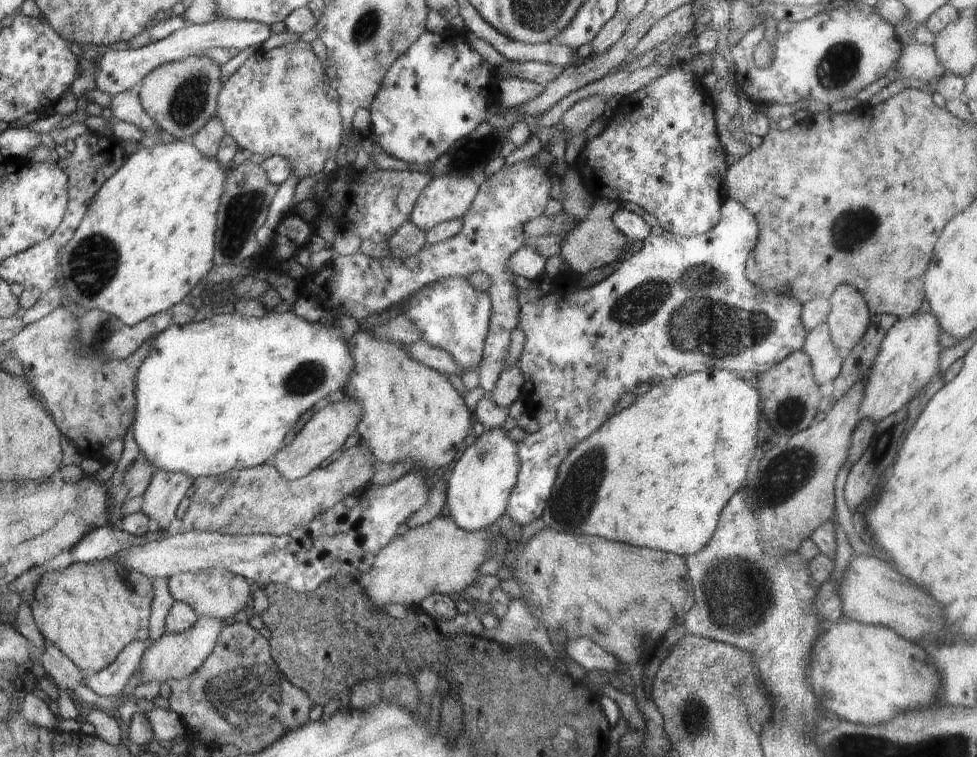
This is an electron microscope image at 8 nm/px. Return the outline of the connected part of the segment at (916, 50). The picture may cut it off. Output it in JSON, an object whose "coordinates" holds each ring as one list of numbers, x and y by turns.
{"coordinates":[[913,42,902,47,897,66,890,74,893,80,918,79,935,83,946,74,946,68,934,54,932,46,920,45]]}

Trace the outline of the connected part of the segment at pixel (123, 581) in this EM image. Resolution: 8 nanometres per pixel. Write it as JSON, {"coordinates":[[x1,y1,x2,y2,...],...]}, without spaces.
{"coordinates":[[88,556,81,558,59,572,46,572,33,592,32,614,45,642,56,646,66,654,82,672,98,673,114,663,116,656,132,642,147,642,150,639,150,616,154,602,154,580,128,566,122,560,105,559,92,562]]}

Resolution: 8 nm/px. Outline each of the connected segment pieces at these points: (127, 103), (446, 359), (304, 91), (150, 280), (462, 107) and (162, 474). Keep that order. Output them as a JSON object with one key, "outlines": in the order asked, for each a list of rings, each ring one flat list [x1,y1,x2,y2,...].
{"outlines":[[[137,89,125,91,110,98,113,119,133,124,144,132,143,136,152,136,160,132,156,122,142,109]],[[426,341,410,344,405,349,408,356,445,375,457,374,462,376,464,374,463,368,459,367,457,360,453,356,448,356,448,352,444,352,440,348,430,346]],[[301,40,268,52,258,50,222,84,215,116,222,122,225,134,230,135,242,150,264,157,282,156,290,162,290,174,300,179,316,176,323,173,328,159,336,157,344,133,337,90,333,84,324,82,325,72,311,44]],[[175,140,170,144,156,145,150,148,140,147,100,186,95,199,91,202,92,210,87,210,88,218,84,218,84,226,80,226,80,234,76,234,76,238,71,239,72,246,68,246,68,250,61,251,60,268,63,292,86,311,102,310,104,313,122,320,130,327,139,325,141,321,156,316,160,312,170,310,172,306,182,302,188,294,195,291,197,286,201,286,203,279,213,268,217,211,225,185,226,172,223,166,217,163,215,158,204,158,189,140]],[[449,26,440,34,425,31,423,34,420,34,419,38,416,38,416,42,414,42,414,44,408,48,408,51,402,54,396,62,390,66,388,72,386,72,386,76,384,76,384,80,382,80,380,84,380,90,378,90,372,105,369,107,370,117,372,118,370,134,381,150,384,150,390,157,412,164,428,164,434,162,436,158,443,156,446,150,448,150,456,140,465,138,478,128,482,122,488,121,488,107,492,101,496,100,498,95,499,81,494,68,485,60,483,61,482,56,470,47,464,30]],[[157,470,151,478,151,485,144,492,141,511,148,516,153,529,166,533,171,522,179,518,178,508,186,498,188,488,194,485,194,480,182,472,172,474,166,470]]]}

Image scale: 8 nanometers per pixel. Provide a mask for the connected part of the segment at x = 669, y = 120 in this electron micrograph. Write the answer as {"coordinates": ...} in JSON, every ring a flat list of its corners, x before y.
{"coordinates":[[681,63,678,65,670,65,668,72,666,72,664,78,656,78,654,82,646,84,644,88,636,90,630,100,628,100,628,110,626,110,626,118,613,118,610,119,604,131,593,141,587,142,583,147,580,155,580,178,583,179,583,183,586,184,588,191,596,194,599,197,605,197,614,201,618,201,620,204,626,204,633,202,648,212,648,214,654,215,660,226,664,231,672,232,672,234,678,234,679,236,696,237,697,235,704,235,708,230,711,230,720,222,722,218,722,206,721,194,722,188,725,183,725,177,727,172,727,166,730,163,730,157,724,150,722,142,717,135,715,128,715,105,710,94,701,90,700,80,698,76,692,76,688,70,686,70,686,64]]}

